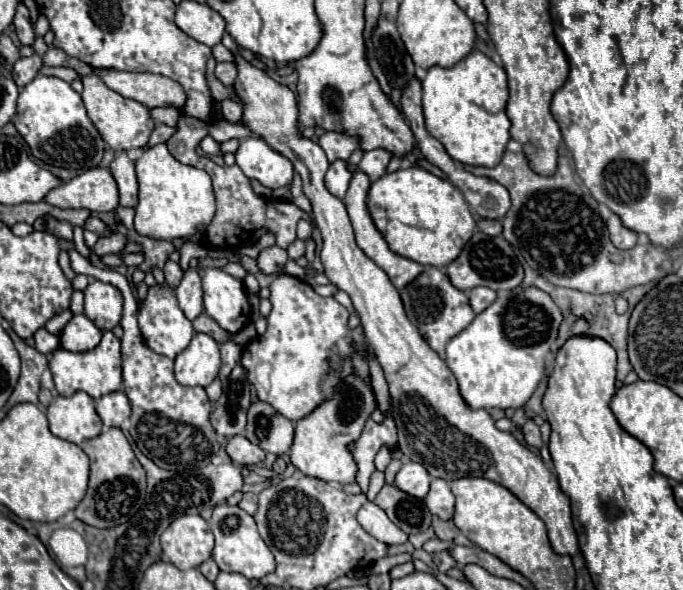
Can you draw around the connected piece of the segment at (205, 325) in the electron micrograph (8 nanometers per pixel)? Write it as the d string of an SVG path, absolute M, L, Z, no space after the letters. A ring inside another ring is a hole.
M201 313L195 321L193 321L193 329L195 329L195 333L207 333L207 335L211 335L219 345L223 343L223 341L229 341L231 339L231 335L227 333L227 331L223 331L209 315L205 315L205 313Z

